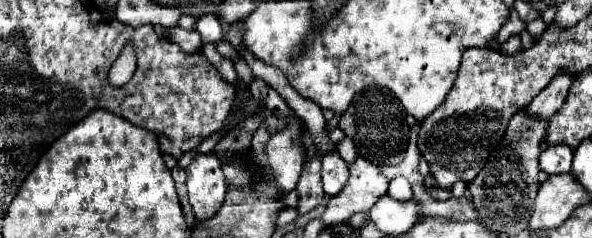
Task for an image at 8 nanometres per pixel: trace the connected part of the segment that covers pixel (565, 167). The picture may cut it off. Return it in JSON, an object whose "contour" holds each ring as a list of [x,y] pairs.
{"contour":[[[565,143],[549,145],[539,157],[539,167],[541,167],[541,171],[545,171],[549,175],[567,173],[571,169],[571,159],[573,159],[573,151],[569,147],[565,147]]]}

